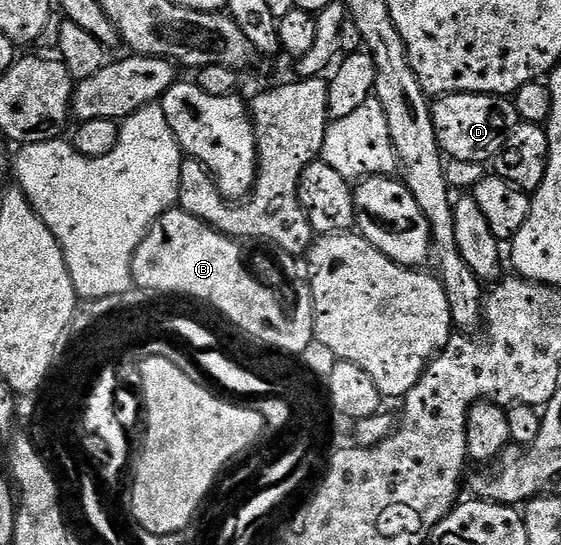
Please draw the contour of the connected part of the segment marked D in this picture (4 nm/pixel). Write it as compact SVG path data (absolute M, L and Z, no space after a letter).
M463 92L433 99L431 106L434 134L440 143L440 151L449 161L457 160L460 164L484 164L487 160L488 163L495 161L504 145L509 143L511 136L508 135L515 130L516 124L521 123L515 103L506 96L487 96L477 92Z

